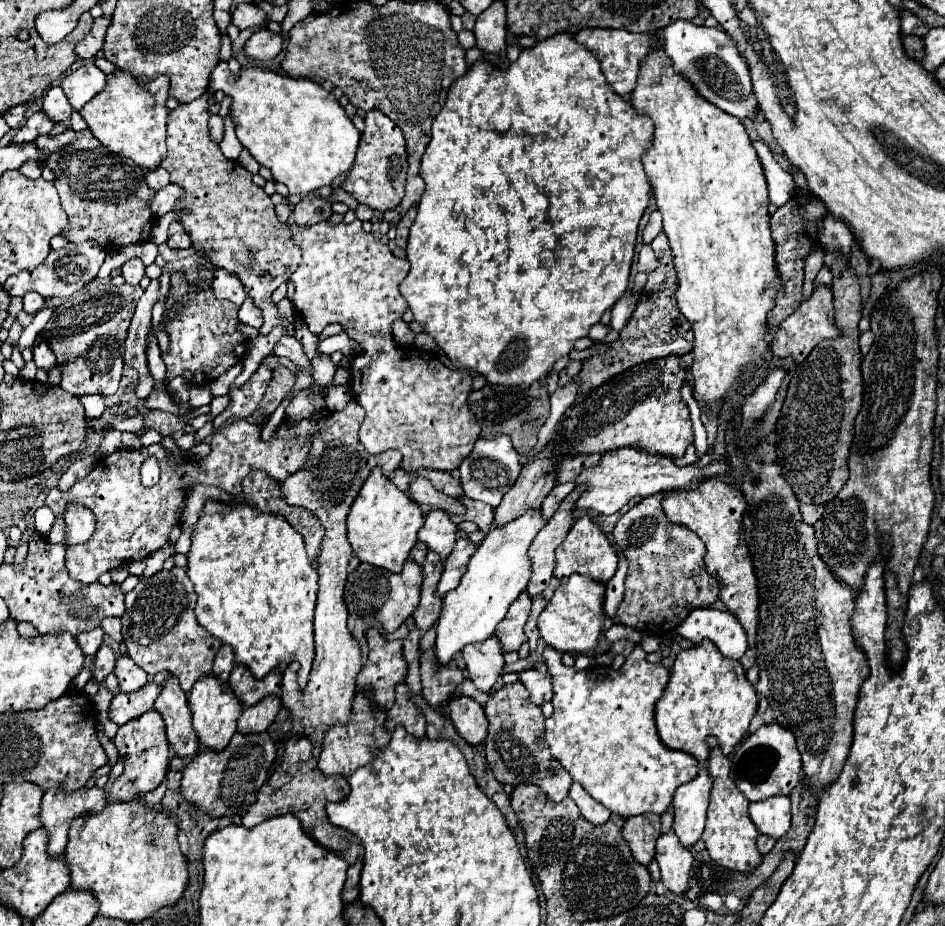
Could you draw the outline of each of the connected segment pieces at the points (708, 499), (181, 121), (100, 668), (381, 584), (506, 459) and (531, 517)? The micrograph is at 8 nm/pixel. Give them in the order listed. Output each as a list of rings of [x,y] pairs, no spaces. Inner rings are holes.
[[[713,476],[703,480],[695,490],[671,490],[663,496],[663,510],[667,518],[673,524],[681,524],[705,542],[707,554],[705,554],[705,568],[707,572],[719,580],[721,584],[721,602],[729,612],[737,616],[737,620],[743,624],[747,632],[749,646],[755,646],[755,624],[759,618],[757,604],[759,604],[759,592],[755,588],[755,572],[749,556],[747,544],[743,544],[743,512],[747,504],[743,500],[743,494],[737,486]]]
[[[207,94],[199,96],[189,104],[179,104],[167,116],[167,156],[161,166],[171,174],[171,184],[183,188],[183,196],[175,202],[173,210],[185,210],[181,224],[191,236],[191,242],[203,244],[197,250],[201,258],[209,258],[217,268],[235,272],[245,292],[255,300],[263,314],[261,334],[269,334],[275,326],[285,326],[289,336],[295,336],[295,326],[291,320],[279,314],[277,304],[273,304],[273,292],[289,280],[301,260],[301,250],[293,242],[293,234],[287,222],[279,222],[275,210],[271,208],[271,198],[263,188],[251,182],[251,172],[241,168],[237,162],[227,160],[219,148],[209,138],[209,106]]]
[[[103,642],[103,646],[99,648],[97,656],[95,656],[95,680],[103,682],[113,670],[115,670],[115,662],[117,662],[117,654],[111,650],[111,646],[107,642]]]
[[[407,560],[403,572],[399,574],[393,574],[389,570],[371,564],[359,564],[359,568],[353,570],[347,578],[345,604],[349,614],[373,616],[383,624],[385,632],[395,632],[415,612],[419,604],[421,584],[423,584],[423,568],[415,560]]]
[[[497,436],[491,440],[481,438],[479,442],[475,442],[473,452],[463,460],[459,472],[461,472],[461,484],[465,490],[465,496],[471,500],[481,500],[493,508],[497,508],[501,504],[501,498],[509,492],[509,488],[515,484],[519,472],[521,472],[521,462],[519,462],[519,454],[511,444],[511,438],[507,436]]]
[[[527,510],[525,514],[521,514],[519,518],[511,520],[509,524],[505,524],[501,528],[493,528],[485,536],[485,540],[479,544],[477,552],[469,560],[469,568],[467,568],[465,576],[461,578],[461,584],[453,592],[447,592],[445,598],[443,598],[443,612],[441,612],[439,622],[437,622],[437,642],[435,642],[437,660],[441,664],[451,662],[465,648],[465,644],[483,642],[483,640],[487,640],[495,632],[497,624],[505,618],[507,608],[513,604],[513,600],[529,584],[529,578],[531,578],[531,558],[529,558],[527,550],[529,550],[533,538],[537,536],[537,532],[543,526],[545,526],[545,520],[541,516],[541,510]]]

